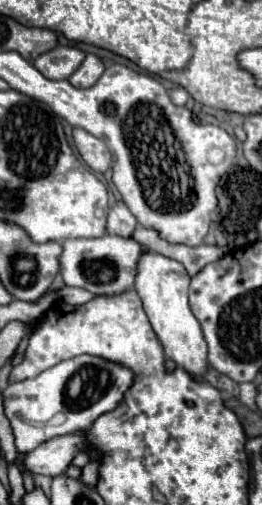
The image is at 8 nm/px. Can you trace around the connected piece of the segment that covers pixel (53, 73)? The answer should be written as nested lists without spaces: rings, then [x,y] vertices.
[[[58,45],[50,53],[42,53],[42,57],[34,61],[34,67],[48,79],[68,79],[82,61],[84,53],[80,49]]]

